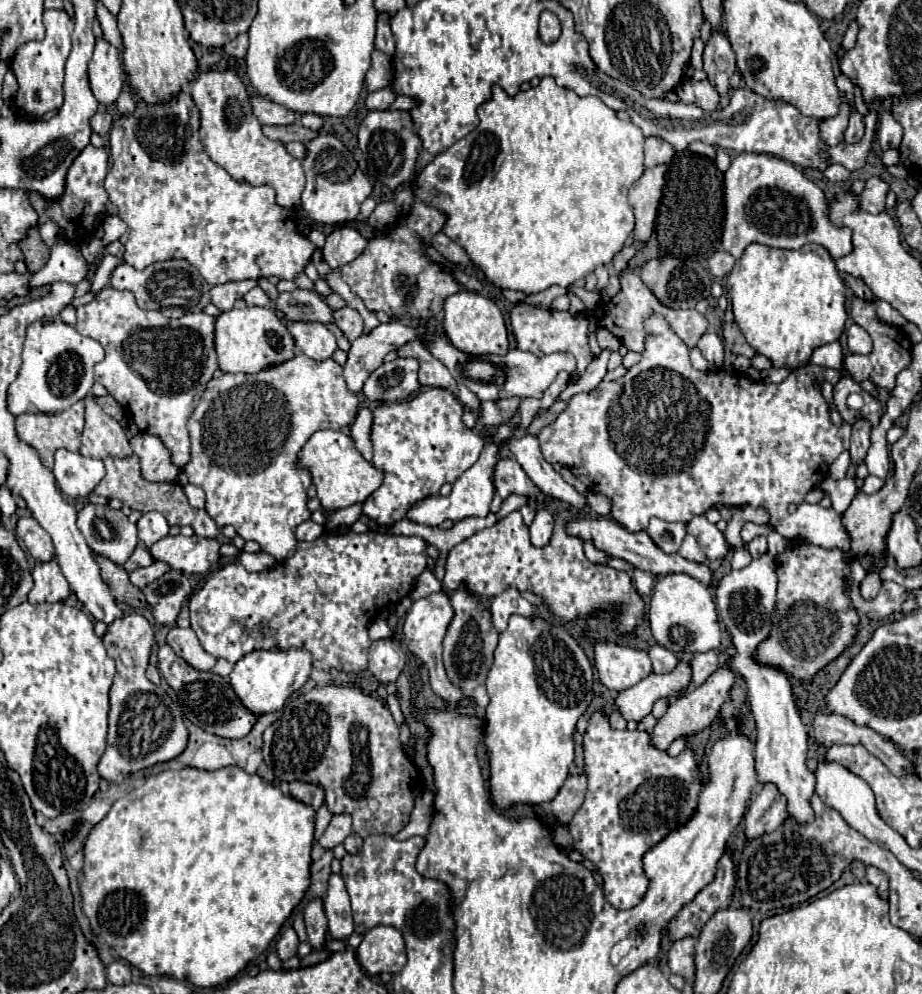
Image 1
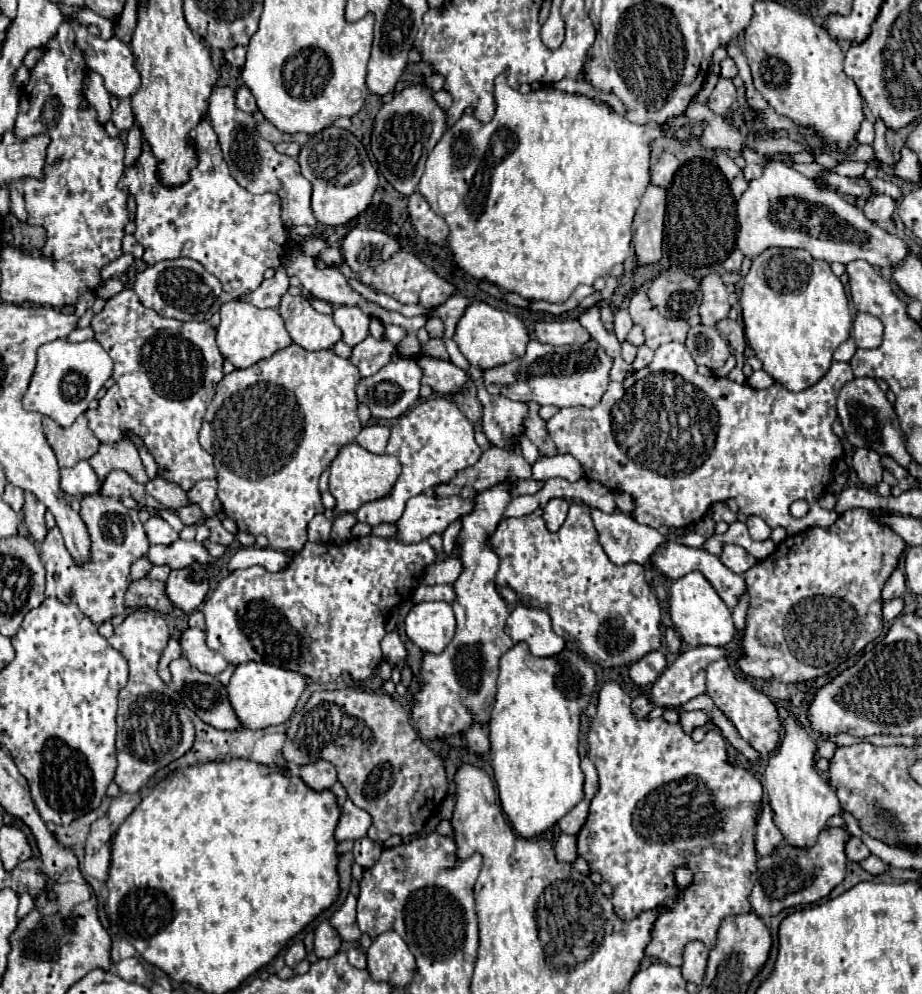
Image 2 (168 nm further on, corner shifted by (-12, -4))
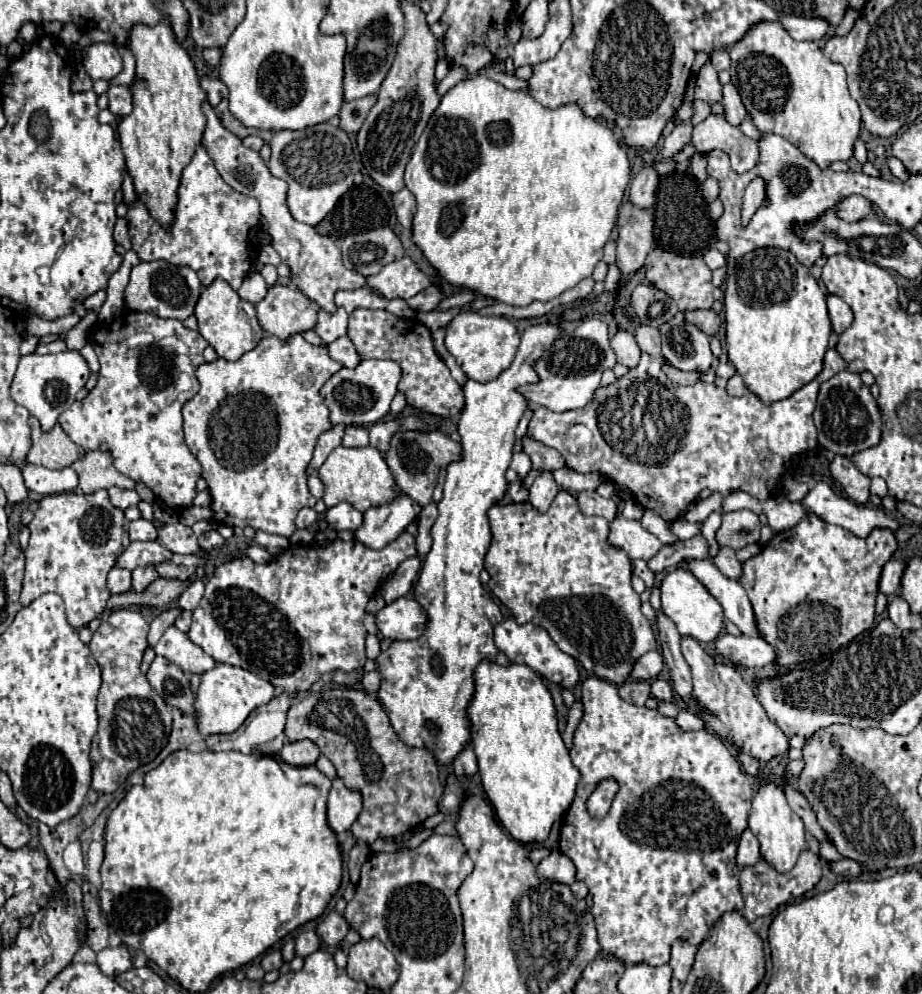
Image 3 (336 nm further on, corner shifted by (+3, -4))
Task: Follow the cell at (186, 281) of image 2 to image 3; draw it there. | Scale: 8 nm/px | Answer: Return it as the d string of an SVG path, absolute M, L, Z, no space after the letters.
M149 261L133 267L131 281L125 289L125 305L131 311L147 311L163 319L173 317L183 321L193 313L199 295L201 295L201 281L197 273L193 273L193 269L175 267L169 265L167 261Z

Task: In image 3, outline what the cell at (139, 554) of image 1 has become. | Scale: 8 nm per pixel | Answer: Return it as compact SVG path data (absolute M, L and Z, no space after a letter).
M113 567L109 571L109 575L107 575L107 585L109 585L111 595L119 595L119 593L131 591L131 571Z

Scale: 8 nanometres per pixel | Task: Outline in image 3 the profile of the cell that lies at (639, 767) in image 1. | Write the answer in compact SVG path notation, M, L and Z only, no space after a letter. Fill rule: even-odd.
M589 677L587 681L583 681L583 685L581 685L581 701L585 705L585 713L581 717L579 727L575 729L573 747L571 747L571 759L573 759L573 765L581 771L581 781L577 785L575 801L573 801L573 805L569 807L569 811L567 811L565 819L563 819L559 847L575 863L577 879L583 881L587 885L589 893L593 895L593 917L595 917L595 927L597 927L597 937L599 937L601 949L605 953L615 955L617 959L621 959L625 963L663 965L663 963L669 963L669 951L671 951L671 943L675 939L685 939L685 941L689 941L693 945L701 945L703 939L707 937L709 929L713 927L713 923L723 913L743 909L743 897L741 897L741 891L739 891L739 869L735 865L735 851L737 851L739 837L747 827L749 805L751 805L751 799L753 799L753 783L741 771L741 765L739 765L737 757L731 753L731 749L717 735L713 735L707 729L683 731L675 723L675 719L663 717L655 709L637 707L633 703L627 703L627 701L623 701L619 697L617 687L611 685L605 679ZM605 777L617 779L621 789L619 789L619 793L617 793L617 797L613 801L607 817L605 819L593 819L593 817L589 817L589 813L585 813L585 801L587 801L589 793L593 791L593 785L597 785L597 781L601 781Z

